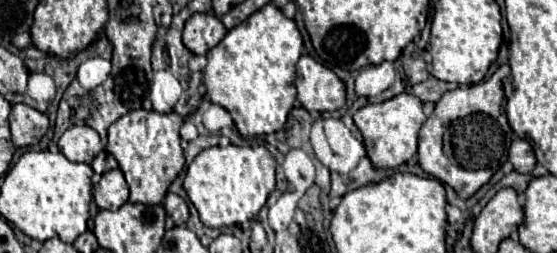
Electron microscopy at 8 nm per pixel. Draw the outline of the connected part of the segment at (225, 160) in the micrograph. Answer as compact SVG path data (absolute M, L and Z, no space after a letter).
M262 145L210 147L190 163L184 189L206 227L240 225L258 215L276 189L276 161Z

